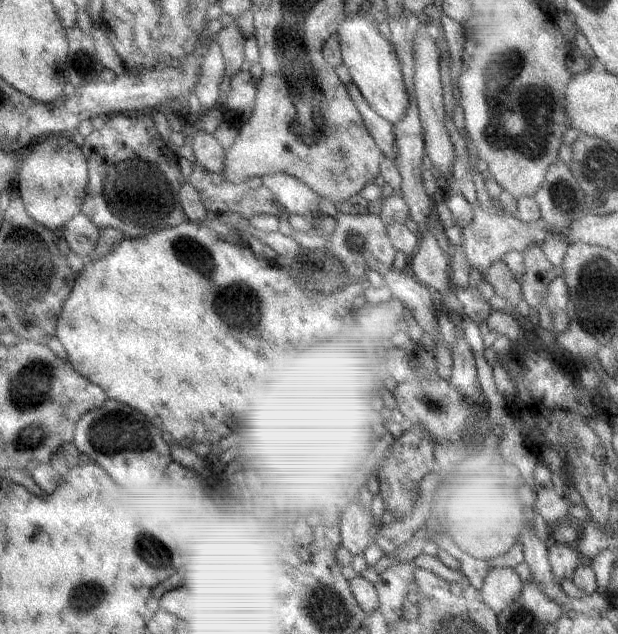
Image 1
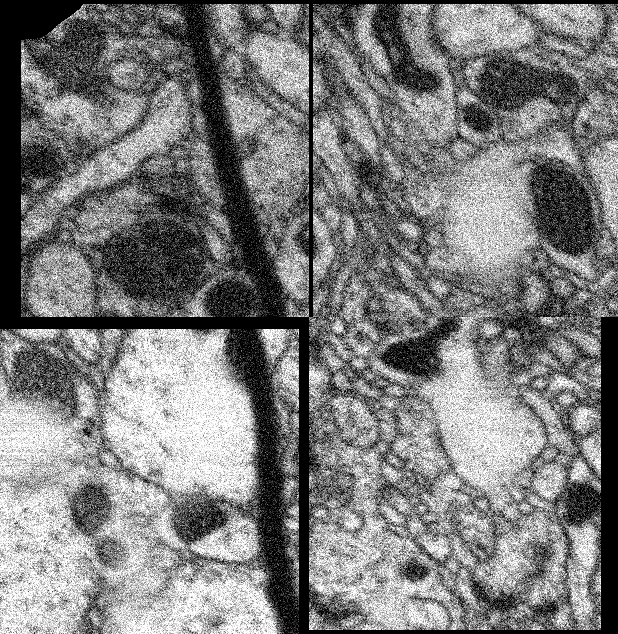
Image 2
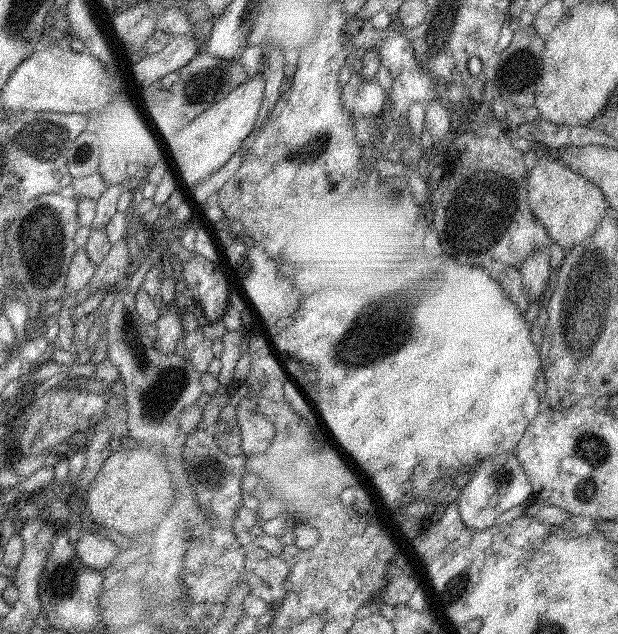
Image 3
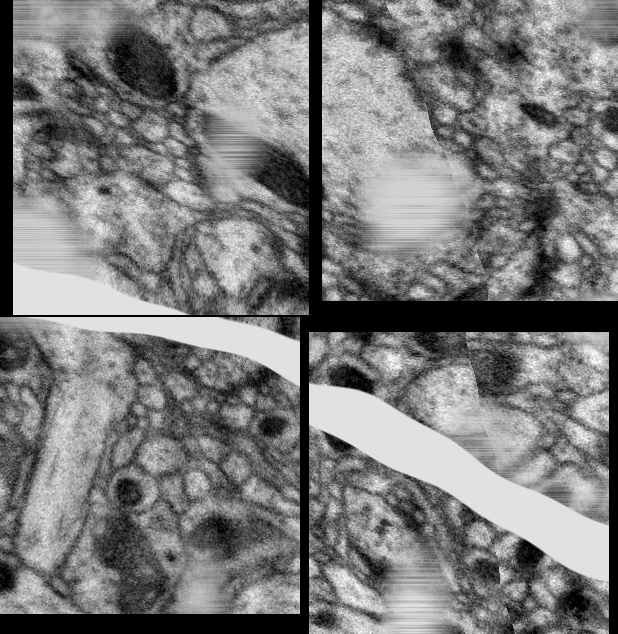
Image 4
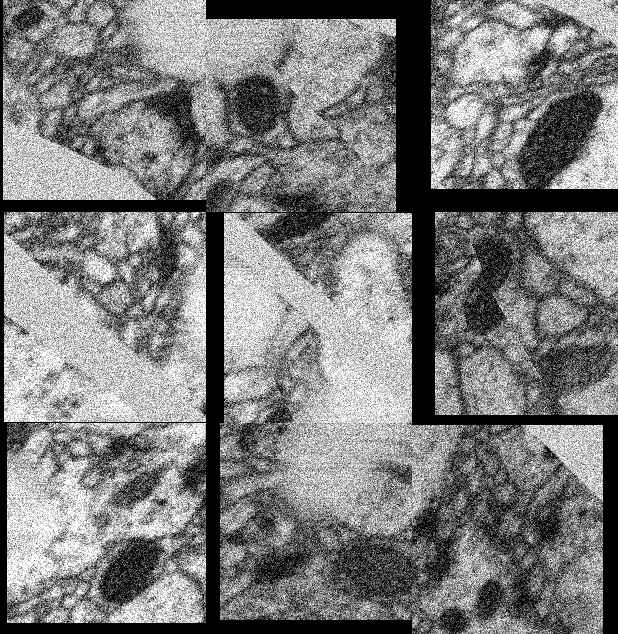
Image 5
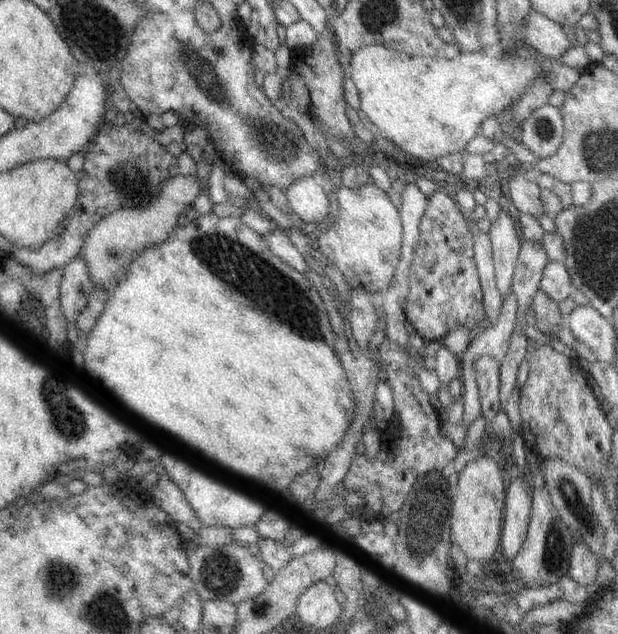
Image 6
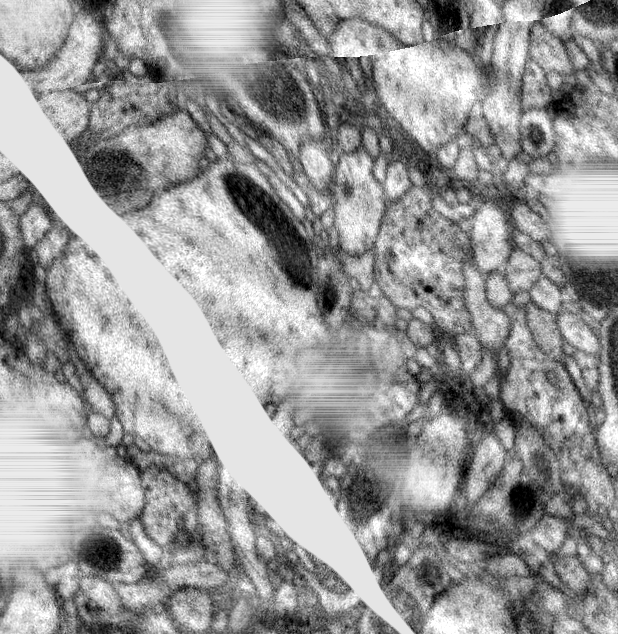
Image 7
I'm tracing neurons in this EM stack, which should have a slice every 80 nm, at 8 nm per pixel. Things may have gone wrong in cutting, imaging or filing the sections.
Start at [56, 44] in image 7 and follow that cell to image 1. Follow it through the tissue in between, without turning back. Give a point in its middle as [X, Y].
[16, 29]

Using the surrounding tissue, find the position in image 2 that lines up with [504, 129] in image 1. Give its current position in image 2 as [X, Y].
[405, 66]

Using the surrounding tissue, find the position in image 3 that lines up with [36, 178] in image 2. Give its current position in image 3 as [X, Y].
[528, 91]

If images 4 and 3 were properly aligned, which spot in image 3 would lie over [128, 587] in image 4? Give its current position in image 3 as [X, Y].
[0, 158]

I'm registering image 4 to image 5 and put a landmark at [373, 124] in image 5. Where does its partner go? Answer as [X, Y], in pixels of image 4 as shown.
[151, 235]

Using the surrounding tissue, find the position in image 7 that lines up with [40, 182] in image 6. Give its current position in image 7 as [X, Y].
[58, 104]

